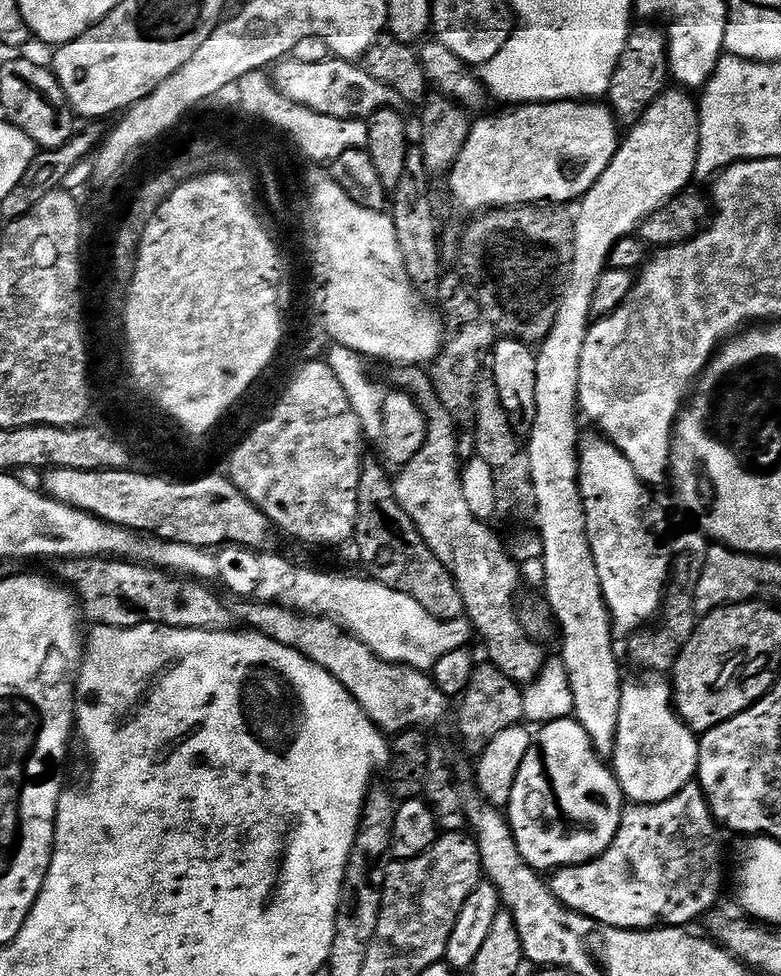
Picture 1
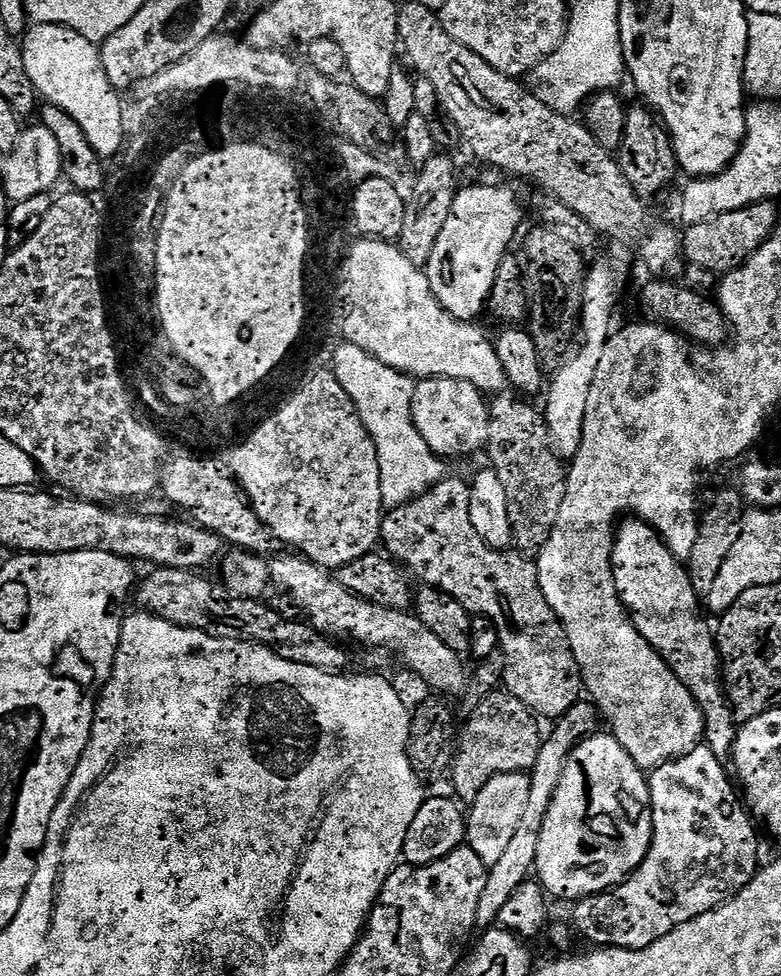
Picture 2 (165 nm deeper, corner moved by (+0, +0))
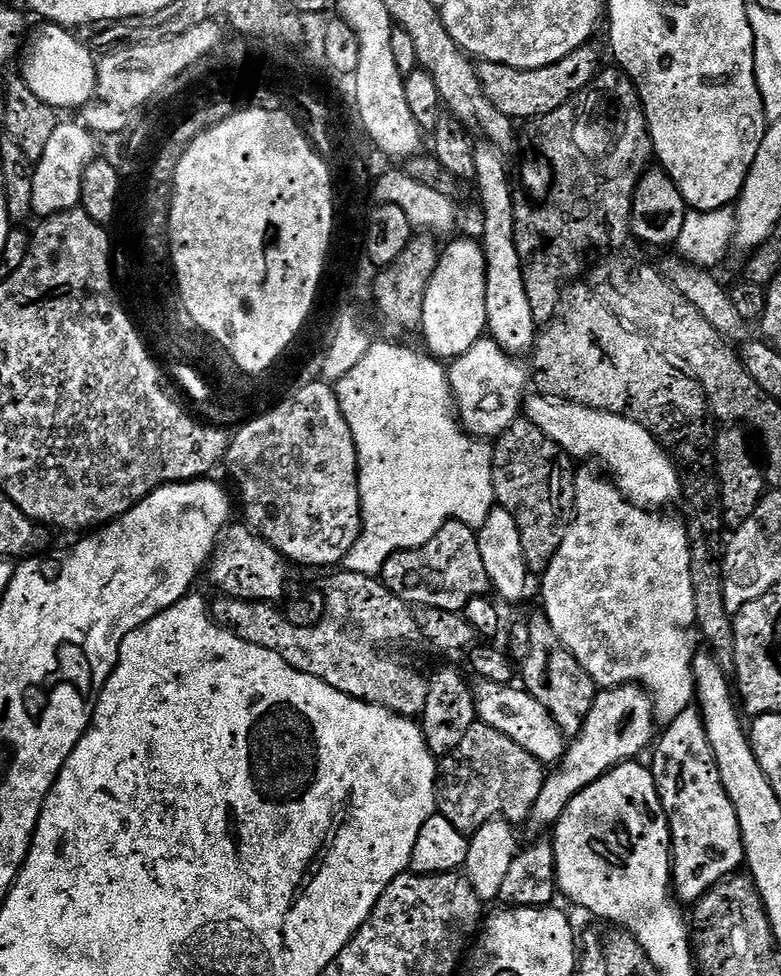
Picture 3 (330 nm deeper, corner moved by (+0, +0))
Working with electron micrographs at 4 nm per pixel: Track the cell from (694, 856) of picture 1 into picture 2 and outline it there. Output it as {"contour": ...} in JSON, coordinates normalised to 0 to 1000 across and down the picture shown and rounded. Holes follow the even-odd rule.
{"contour":[[[900,760],[892,762],[891,765],[883,767],[878,773],[869,775],[867,779],[859,779],[848,785],[834,788],[830,795],[830,808],[832,809],[832,818],[835,819],[835,862],[830,868],[827,879],[794,906],[786,907],[777,914],[761,915],[759,918],[739,922],[731,927],[731,950],[736,954],[739,951],[758,966],[754,968],[777,969],[781,971],[826,971],[837,965],[843,965],[843,961],[853,961],[853,957],[858,957],[858,953],[863,953],[889,941],[894,941],[899,936],[912,934],[919,927],[926,926],[928,922],[937,921],[942,915],[949,914],[963,903],[963,899],[971,892],[968,876],[973,873],[972,867],[968,866],[969,845],[965,843],[964,837],[960,835],[956,827],[950,823],[940,803],[940,808],[937,808],[936,802],[939,803],[939,800],[935,798],[933,788],[917,776],[914,768],[909,768],[905,762]]]}

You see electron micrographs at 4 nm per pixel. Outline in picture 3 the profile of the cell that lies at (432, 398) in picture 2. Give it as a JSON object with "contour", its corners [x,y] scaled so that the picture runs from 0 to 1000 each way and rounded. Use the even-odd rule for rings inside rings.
{"contour":[[[629,346],[607,350],[597,363],[572,374],[572,379],[584,425],[601,447],[634,449],[641,447],[659,430],[667,429],[673,409],[671,397],[679,393],[679,377],[670,368],[643,359],[638,350]]]}

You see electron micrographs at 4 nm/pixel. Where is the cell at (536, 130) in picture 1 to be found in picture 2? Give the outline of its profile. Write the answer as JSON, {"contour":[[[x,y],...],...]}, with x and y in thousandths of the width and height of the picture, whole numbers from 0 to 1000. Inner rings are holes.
{"contour":[[[604,189],[601,193],[590,192],[581,203],[581,211],[576,211],[576,223],[571,223],[571,232],[566,232],[566,240],[561,240],[561,248],[556,248],[556,260],[551,260],[545,278],[551,297],[556,297],[556,305],[584,328],[604,330],[620,316],[625,302],[636,294],[635,278],[640,276],[645,263],[652,261],[656,245],[666,234],[666,224],[671,217],[666,214],[666,205],[656,193],[645,189]]]}

